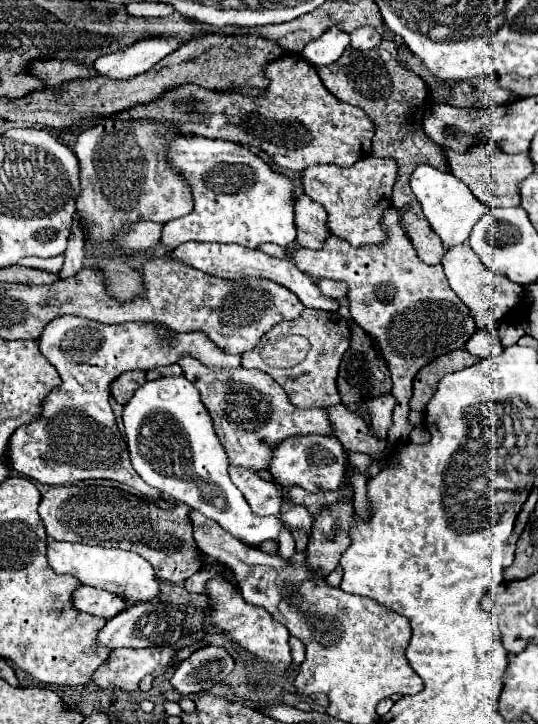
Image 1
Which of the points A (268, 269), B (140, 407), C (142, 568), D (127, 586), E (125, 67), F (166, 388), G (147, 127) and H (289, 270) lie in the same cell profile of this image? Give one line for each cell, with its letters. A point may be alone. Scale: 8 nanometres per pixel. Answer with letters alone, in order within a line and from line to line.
A H
B F
C D
E
G

